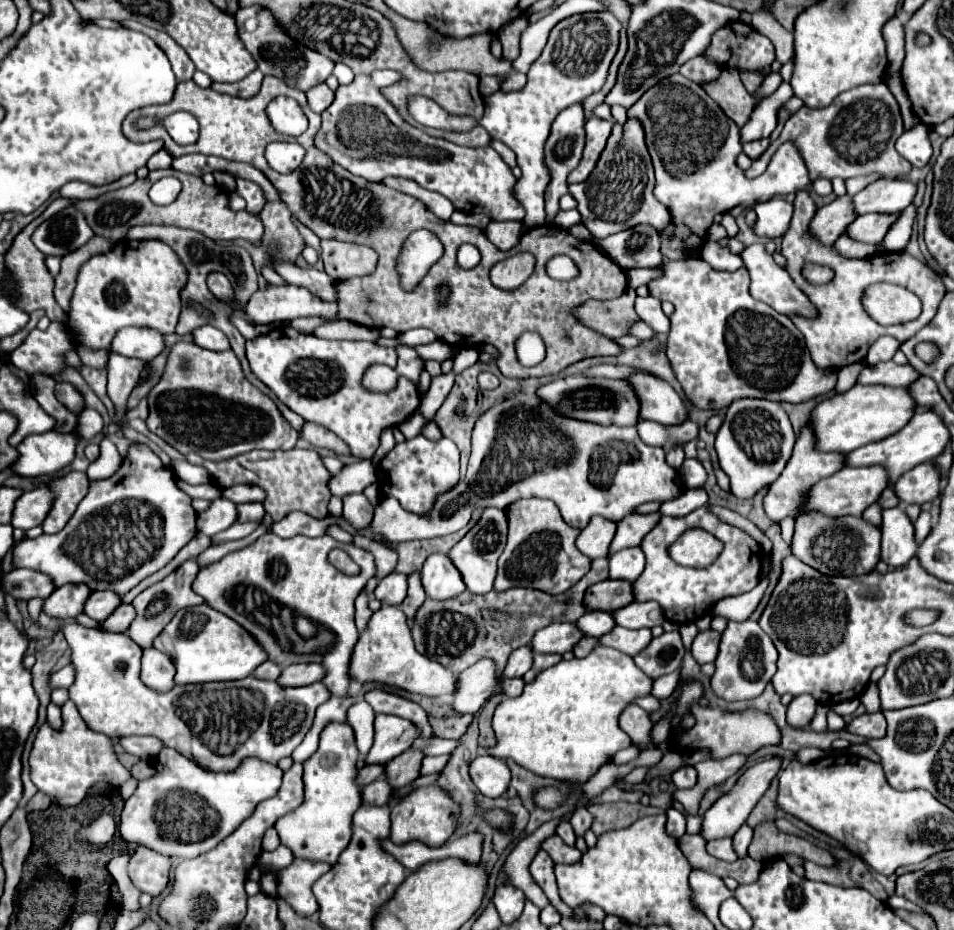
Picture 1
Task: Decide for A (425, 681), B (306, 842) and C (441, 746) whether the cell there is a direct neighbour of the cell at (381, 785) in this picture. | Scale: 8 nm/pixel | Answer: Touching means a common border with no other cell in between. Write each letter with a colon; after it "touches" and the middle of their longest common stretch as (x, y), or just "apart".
A: apart
B: touches (361, 795)
C: apart

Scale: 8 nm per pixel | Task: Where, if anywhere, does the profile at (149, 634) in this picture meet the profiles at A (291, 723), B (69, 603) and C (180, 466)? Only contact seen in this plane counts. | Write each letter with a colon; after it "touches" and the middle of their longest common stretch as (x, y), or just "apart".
A: touches (134, 641)
B: apart
C: apart

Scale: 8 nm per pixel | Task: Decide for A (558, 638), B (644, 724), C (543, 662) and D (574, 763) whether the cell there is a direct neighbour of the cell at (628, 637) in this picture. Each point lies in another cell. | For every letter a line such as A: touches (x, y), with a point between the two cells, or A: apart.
A: apart
B: apart
C: apart
D: touches (615, 649)

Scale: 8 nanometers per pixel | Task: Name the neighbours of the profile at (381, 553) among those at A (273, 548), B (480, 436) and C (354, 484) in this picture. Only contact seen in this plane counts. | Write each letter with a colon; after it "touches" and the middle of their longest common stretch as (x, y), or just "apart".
A: touches (367, 551)
B: touches (366, 537)
C: apart

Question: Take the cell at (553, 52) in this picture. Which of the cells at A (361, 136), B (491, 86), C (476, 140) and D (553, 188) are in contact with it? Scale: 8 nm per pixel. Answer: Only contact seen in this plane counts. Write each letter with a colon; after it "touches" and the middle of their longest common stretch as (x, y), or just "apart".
A: touches (518, 201)
B: touches (492, 93)
C: touches (485, 129)
D: touches (545, 160)

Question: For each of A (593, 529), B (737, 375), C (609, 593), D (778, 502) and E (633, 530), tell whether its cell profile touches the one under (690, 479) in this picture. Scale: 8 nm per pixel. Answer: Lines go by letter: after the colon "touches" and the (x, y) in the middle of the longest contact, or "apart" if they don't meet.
A: apart
B: apart
C: apart
D: apart
E: apart

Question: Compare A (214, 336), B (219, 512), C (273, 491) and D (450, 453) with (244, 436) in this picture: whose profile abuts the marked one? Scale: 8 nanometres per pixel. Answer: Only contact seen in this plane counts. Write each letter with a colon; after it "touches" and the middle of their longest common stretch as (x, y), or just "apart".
A: touches (209, 349)
B: apart
C: touches (239, 454)
D: apart

